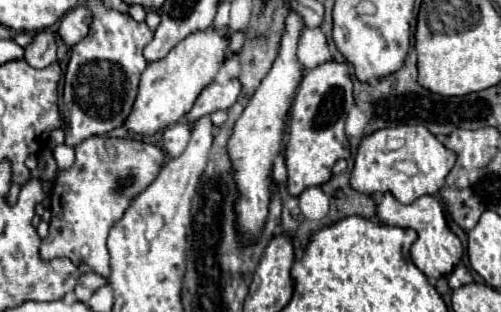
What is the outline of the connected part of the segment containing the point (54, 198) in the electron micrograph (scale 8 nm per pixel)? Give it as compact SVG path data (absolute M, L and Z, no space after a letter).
M90 137L78 143L76 147L76 161L72 167L62 169L50 191L50 233L46 239L42 239L40 247L40 257L44 261L56 259L56 257L68 257L74 265L86 263L92 267L94 273L102 275L104 279L110 277L110 255L106 249L106 239L108 231L112 229L118 219L126 213L126 207L156 179L160 167L164 163L164 153L160 147L152 143L144 143L138 139L124 139L124 137Z

